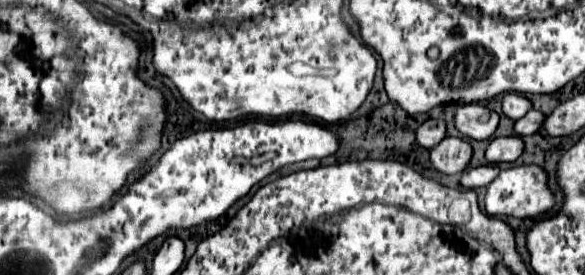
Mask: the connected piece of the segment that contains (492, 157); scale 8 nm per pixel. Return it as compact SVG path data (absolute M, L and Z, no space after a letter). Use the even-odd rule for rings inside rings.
M508 136L508 138L494 138L486 148L486 160L490 164L500 162L514 162L524 150L520 136Z

